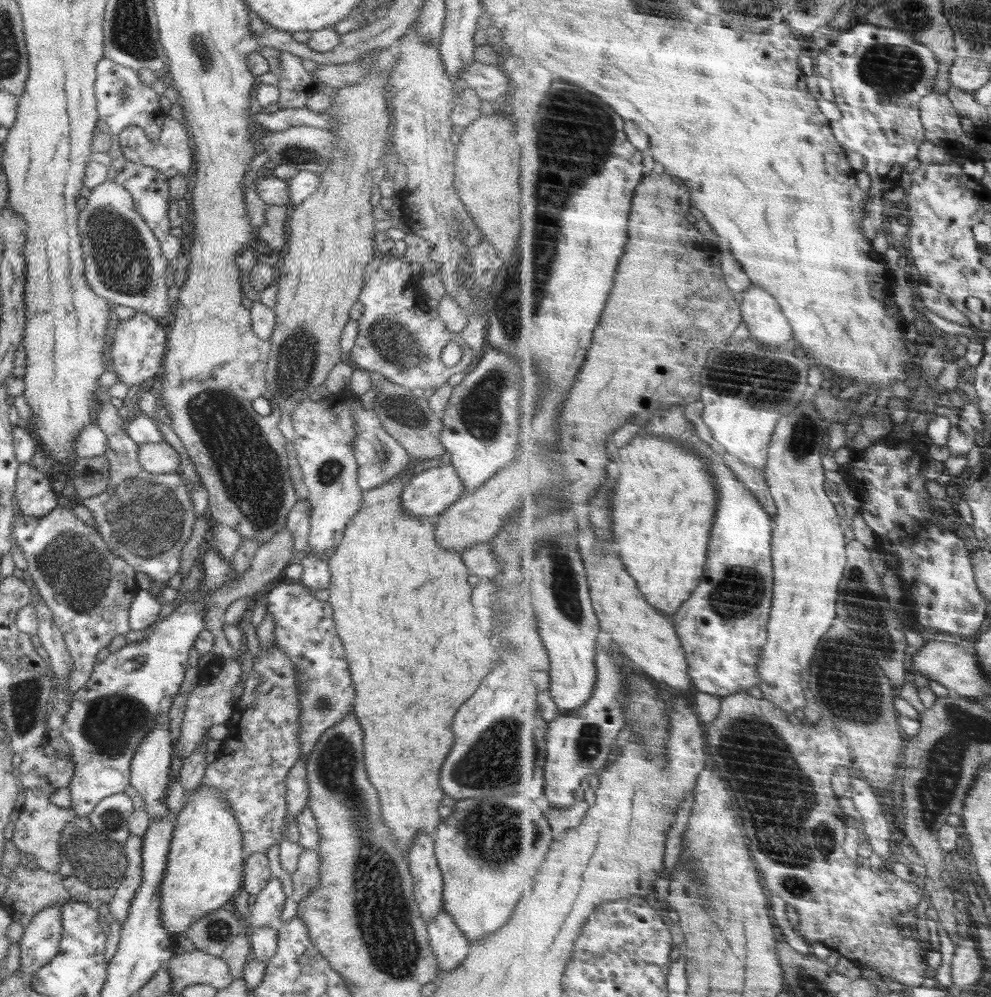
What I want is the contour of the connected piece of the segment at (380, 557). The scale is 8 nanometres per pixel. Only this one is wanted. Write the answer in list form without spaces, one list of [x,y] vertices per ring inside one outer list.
[[[410,465],[409,470],[404,470],[404,474],[396,480],[390,480],[378,488],[364,491],[362,496],[362,508],[353,516],[353,520],[348,522],[343,535],[343,540],[338,548],[329,553],[325,559],[329,564],[331,574],[330,584],[327,588],[330,592],[328,603],[333,609],[333,619],[335,622],[336,632],[347,652],[347,661],[349,671],[352,674],[352,682],[356,688],[356,698],[353,700],[353,712],[358,719],[364,735],[364,764],[367,772],[368,780],[378,790],[380,796],[380,808],[382,808],[382,816],[384,822],[388,824],[388,828],[392,830],[392,834],[398,840],[398,846],[403,854],[407,854],[410,845],[413,843],[418,833],[428,833],[432,836],[437,824],[441,821],[438,815],[438,806],[446,795],[441,784],[438,784],[438,770],[444,762],[444,756],[450,752],[450,746],[454,744],[454,734],[450,730],[452,718],[456,714],[456,710],[476,692],[478,684],[482,682],[484,676],[488,676],[492,672],[495,664],[501,660],[497,648],[497,641],[492,637],[490,632],[482,632],[475,615],[475,607],[471,604],[471,594],[473,587],[468,584],[467,566],[461,559],[461,555],[457,551],[443,549],[436,544],[436,536],[434,536],[434,525],[428,520],[420,520],[414,518],[402,510],[400,506],[400,495],[406,482],[414,476],[418,469],[417,465]]]

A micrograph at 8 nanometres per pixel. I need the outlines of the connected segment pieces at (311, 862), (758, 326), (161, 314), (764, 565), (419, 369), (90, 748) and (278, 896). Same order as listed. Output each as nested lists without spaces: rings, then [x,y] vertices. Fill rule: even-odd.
[[[301,846],[297,869],[291,877],[295,900],[303,899],[319,883],[320,861],[316,851]]]
[[[753,284],[750,290],[744,290],[742,294],[740,315],[753,337],[770,346],[782,346],[794,336],[794,328],[788,322],[780,302],[770,292]]]
[[[107,179],[96,188],[91,188],[86,207],[79,211],[77,221],[84,253],[85,277],[90,288],[112,305],[120,304],[145,312],[148,316],[162,321],[165,327],[170,327],[174,306],[168,301],[168,286],[165,283],[169,261],[162,256],[159,240],[140,216],[128,190],[116,181]]]
[[[683,405],[659,409],[651,416],[644,431],[660,436],[669,436],[678,444],[689,446],[691,450],[704,454],[706,459],[714,463],[714,474],[718,478],[720,490],[720,508],[716,516],[716,528],[712,532],[712,548],[708,566],[705,568],[704,582],[695,590],[691,600],[683,604],[674,616],[674,623],[683,645],[687,649],[687,657],[691,668],[694,685],[698,691],[729,697],[738,693],[746,693],[754,686],[760,686],[763,676],[759,664],[763,660],[763,650],[769,641],[769,624],[772,604],[775,598],[775,560],[773,556],[774,521],[773,515],[756,498],[750,488],[746,488],[738,476],[722,462],[721,454],[717,455],[708,442],[696,435],[696,426],[686,418]]]
[[[377,256],[368,264],[362,292],[359,296],[365,311],[358,320],[358,334],[355,345],[350,352],[350,363],[356,368],[368,370],[370,373],[379,372],[383,377],[391,380],[394,384],[398,384],[398,386],[410,390],[422,388],[426,392],[427,390],[431,392],[448,383],[452,375],[471,369],[477,358],[466,341],[460,336],[460,333],[449,331],[444,321],[439,317],[438,311],[430,307],[423,292],[420,292],[417,287],[418,280],[419,274],[412,269],[407,260],[401,258],[388,259]],[[450,341],[460,345],[462,357],[457,365],[448,367],[442,363],[440,354]]]
[[[200,594],[196,602],[184,604],[176,608],[158,624],[154,623],[148,631],[148,637],[138,643],[127,644],[109,654],[100,663],[95,663],[88,682],[79,688],[71,698],[71,709],[60,726],[62,737],[66,740],[74,763],[74,774],[67,786],[71,792],[71,810],[76,817],[87,816],[94,810],[99,800],[123,793],[130,782],[130,763],[142,740],[146,740],[147,732],[152,728],[155,718],[160,714],[168,714],[174,697],[180,690],[184,680],[190,650],[196,637],[205,629],[204,603],[206,596]]]
[[[272,875],[266,886],[257,894],[255,903],[250,906],[247,924],[277,929],[283,923],[280,915],[285,902],[286,894],[282,891],[282,883]]]

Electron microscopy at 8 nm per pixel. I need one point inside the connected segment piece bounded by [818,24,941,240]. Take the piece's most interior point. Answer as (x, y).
(880, 76)

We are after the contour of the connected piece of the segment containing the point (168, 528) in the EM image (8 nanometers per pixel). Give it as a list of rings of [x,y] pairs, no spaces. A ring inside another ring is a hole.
[[[111,402],[99,403],[94,413],[94,423],[106,434],[108,448],[103,456],[111,465],[110,484],[106,492],[90,499],[78,500],[94,516],[96,530],[102,536],[108,548],[121,556],[135,572],[143,572],[152,582],[168,581],[180,571],[181,550],[186,546],[188,538],[192,536],[197,514],[190,499],[189,486],[183,478],[177,474],[154,475],[142,469],[138,461],[139,444],[136,444],[128,433],[122,429],[122,425],[129,418],[121,418],[118,409]]]

